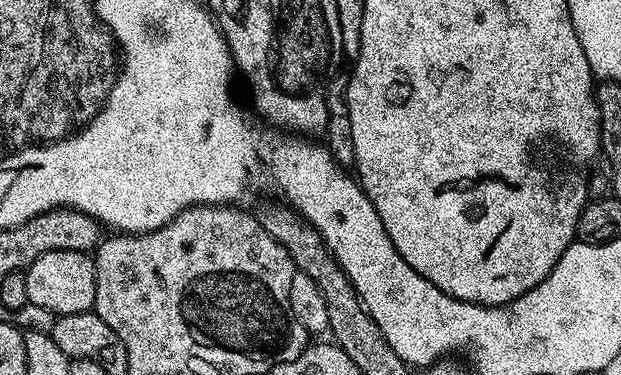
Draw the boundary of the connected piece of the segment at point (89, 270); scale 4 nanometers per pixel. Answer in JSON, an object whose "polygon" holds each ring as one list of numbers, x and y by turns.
{"polygon":[[51,250,38,260,28,263,24,270,26,276,26,296,35,309,48,310,57,316,77,314,92,310,96,305,96,263,91,253,82,250]]}

